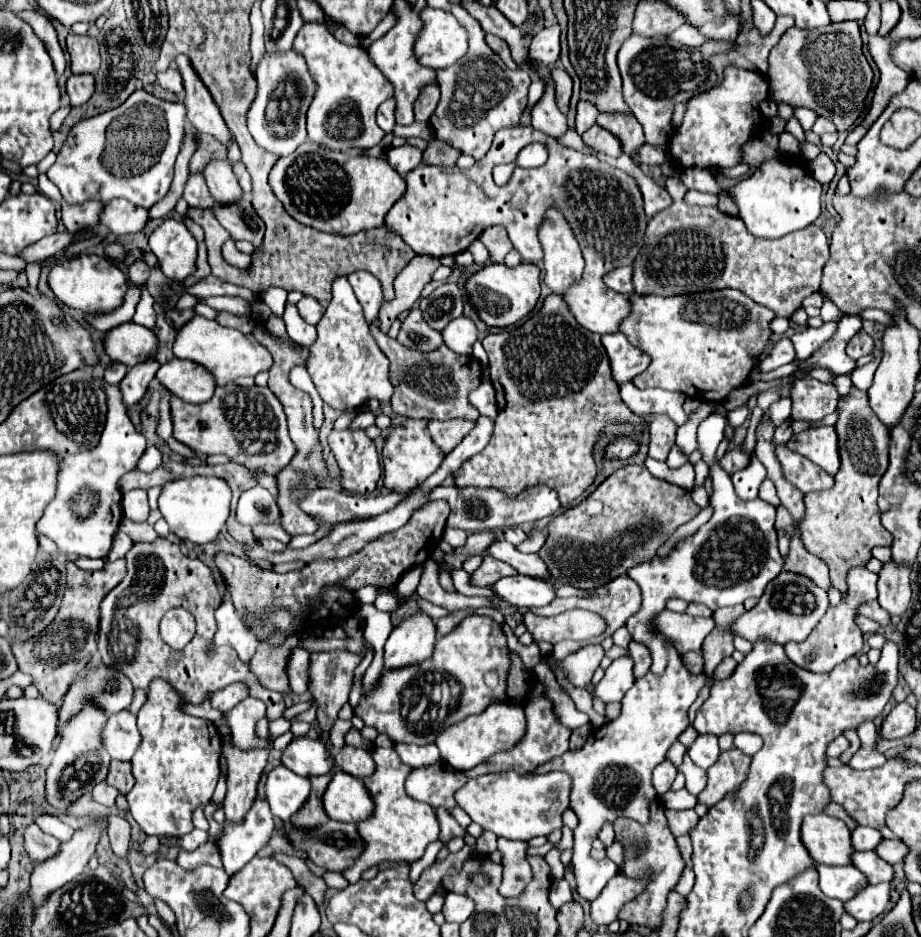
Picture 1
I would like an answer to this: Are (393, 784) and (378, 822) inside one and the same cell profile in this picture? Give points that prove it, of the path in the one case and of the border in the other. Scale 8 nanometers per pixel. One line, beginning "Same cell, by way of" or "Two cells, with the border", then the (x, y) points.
Same cell, by way of (384, 804)

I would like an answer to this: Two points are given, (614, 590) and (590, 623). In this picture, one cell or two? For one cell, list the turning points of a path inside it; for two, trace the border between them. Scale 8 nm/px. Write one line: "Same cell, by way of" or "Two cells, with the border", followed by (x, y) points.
Two cells, with the border (530, 609), (531, 613), (539, 617), (552, 617), (574, 608), (595, 612), (607, 622), (607, 630), (599, 638), (596, 638), (594, 642)

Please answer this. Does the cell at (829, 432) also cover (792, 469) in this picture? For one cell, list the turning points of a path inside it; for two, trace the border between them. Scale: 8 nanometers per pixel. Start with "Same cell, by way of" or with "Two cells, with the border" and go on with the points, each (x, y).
Two cells, with the border (785, 444), (791, 451), (800, 453), (803, 457), (816, 463), (821, 469), (824, 469), (829, 475), (834, 476)

